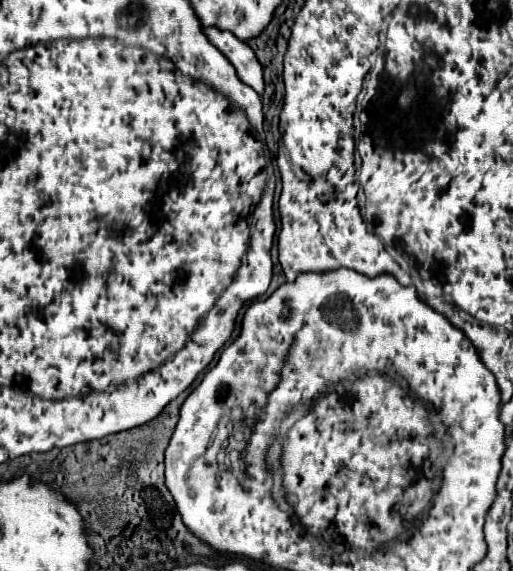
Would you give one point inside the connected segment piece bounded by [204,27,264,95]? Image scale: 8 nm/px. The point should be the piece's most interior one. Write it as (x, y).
(241, 56)

